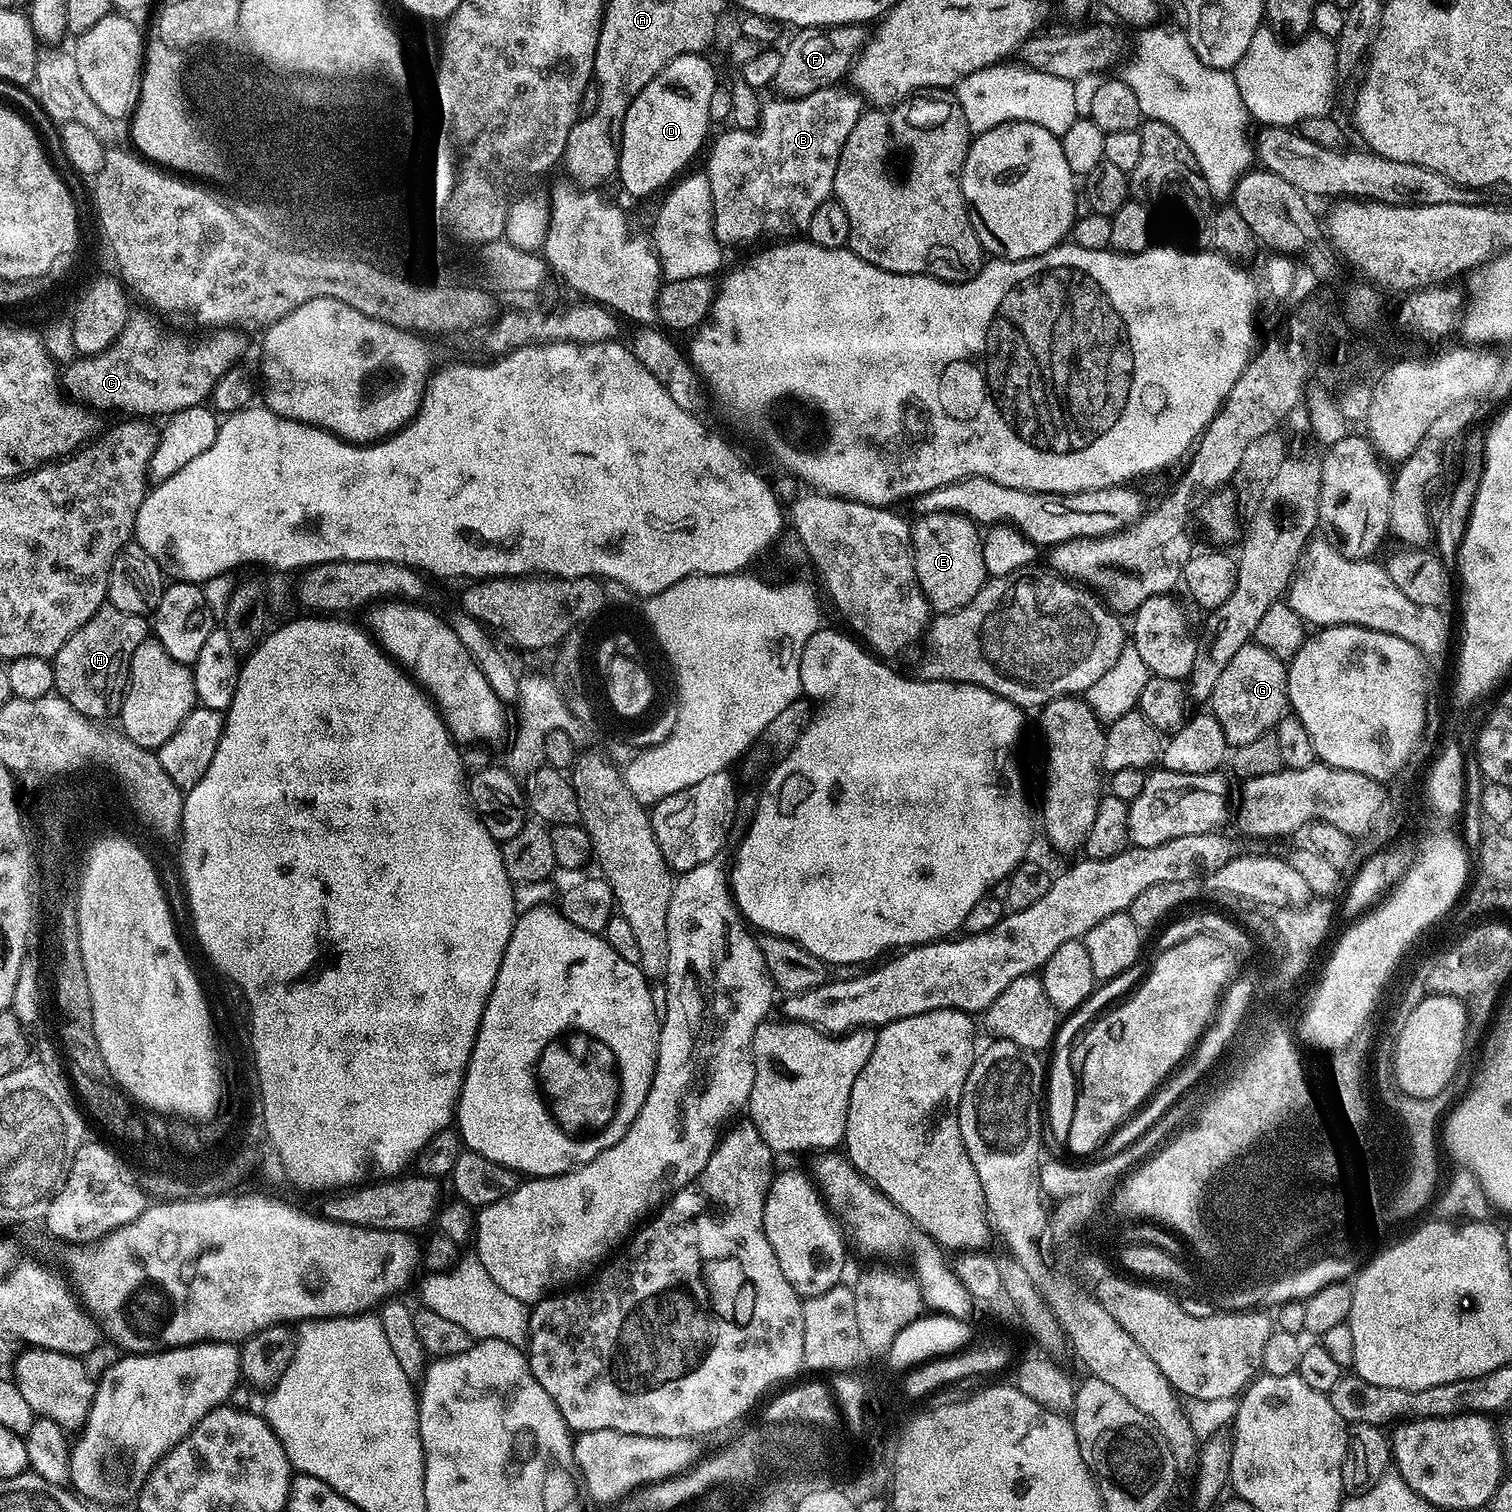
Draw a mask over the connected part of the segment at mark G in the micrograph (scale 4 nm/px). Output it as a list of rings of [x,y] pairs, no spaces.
[[[1255,642],[1242,646],[1242,650],[1238,650],[1238,654],[1230,658],[1226,670],[1222,670],[1222,675],[1214,685],[1214,694],[1210,701],[1210,711],[1218,718],[1222,734],[1226,734],[1226,742],[1233,749],[1246,746],[1246,742],[1254,742],[1254,738],[1262,738],[1266,733],[1273,731],[1289,708],[1288,670],[1285,661],[1279,660],[1274,654],[1270,654],[1270,650]]]

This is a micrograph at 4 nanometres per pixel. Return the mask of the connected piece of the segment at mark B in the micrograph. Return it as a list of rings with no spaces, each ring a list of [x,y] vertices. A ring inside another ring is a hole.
[[[833,86],[814,90],[814,94],[805,96],[789,96],[772,100],[763,105],[759,111],[759,124],[755,128],[738,128],[729,127],[729,132],[724,132],[716,141],[711,141],[708,152],[708,167],[706,173],[710,180],[711,193],[713,194],[713,232],[721,246],[728,244],[756,244],[759,240],[768,240],[764,242],[784,242],[789,238],[799,237],[807,233],[810,226],[810,218],[814,218],[814,212],[818,210],[824,202],[833,195],[832,187],[834,186],[834,174],[838,170],[838,162],[846,146],[846,140],[850,138],[850,132],[858,122],[858,118],[866,111],[866,100],[859,91],[844,88],[845,86]]]

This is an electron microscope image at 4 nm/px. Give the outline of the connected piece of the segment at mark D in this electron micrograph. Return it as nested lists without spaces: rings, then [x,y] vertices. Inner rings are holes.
[[[693,54],[669,60],[668,65],[639,92],[634,102],[630,102],[630,110],[626,110],[626,122],[622,126],[618,169],[618,180],[624,183],[630,195],[652,196],[659,188],[667,189],[688,168],[687,164],[699,154],[700,147],[701,152],[705,147],[710,129],[710,94],[714,94],[718,87],[716,72],[706,57],[704,54]]]

